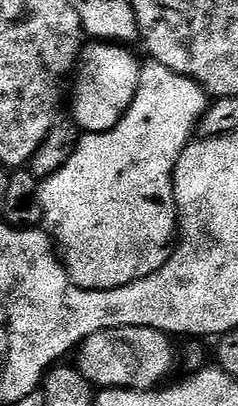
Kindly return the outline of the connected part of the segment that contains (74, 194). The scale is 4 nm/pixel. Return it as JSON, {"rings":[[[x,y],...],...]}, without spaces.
{"rings":[[[154,60],[147,64],[140,71],[136,98],[118,124],[105,133],[84,133],[74,155],[70,155],[70,163],[40,183],[43,224],[58,246],[70,279],[83,289],[129,285],[159,271],[174,252],[178,222],[172,176],[182,151],[193,140],[202,115],[208,110],[210,97],[200,84],[186,75],[178,75]]]}

